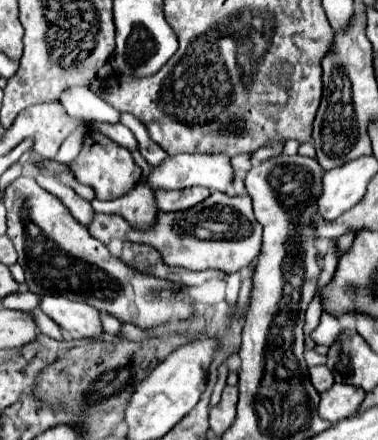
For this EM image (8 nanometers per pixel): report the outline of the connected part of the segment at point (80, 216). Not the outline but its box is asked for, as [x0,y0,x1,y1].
[37,175,95,225]

